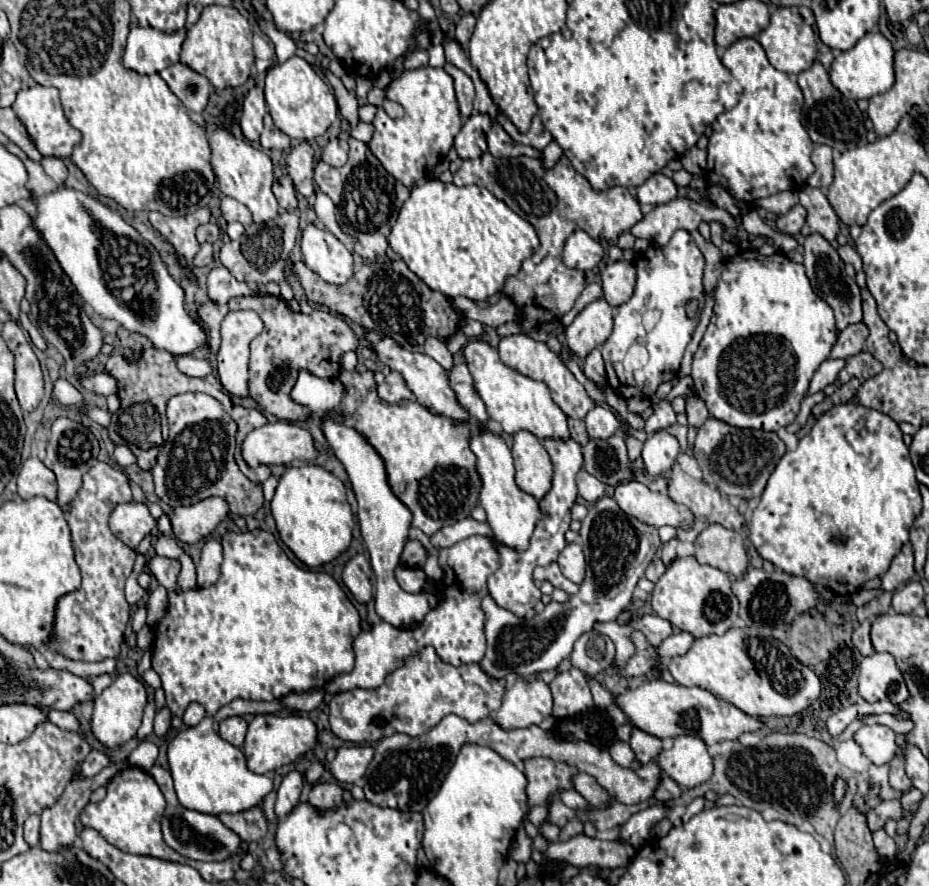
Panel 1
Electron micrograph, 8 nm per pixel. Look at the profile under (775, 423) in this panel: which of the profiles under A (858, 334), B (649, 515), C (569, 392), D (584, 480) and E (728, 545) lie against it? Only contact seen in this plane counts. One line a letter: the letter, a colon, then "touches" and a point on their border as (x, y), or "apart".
A: touches (833, 343)
B: apart
C: apart
D: apart
E: apart

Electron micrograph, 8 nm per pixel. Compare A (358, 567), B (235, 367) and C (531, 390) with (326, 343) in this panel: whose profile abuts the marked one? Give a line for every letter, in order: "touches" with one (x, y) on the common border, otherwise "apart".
A: apart
B: touches (249, 343)
C: apart

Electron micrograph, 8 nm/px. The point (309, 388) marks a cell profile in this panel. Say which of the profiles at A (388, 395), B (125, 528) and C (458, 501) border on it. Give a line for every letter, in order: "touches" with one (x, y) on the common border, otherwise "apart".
A: apart
B: apart
C: touches (342, 391)

